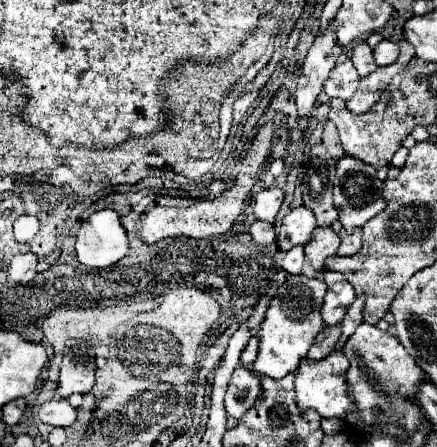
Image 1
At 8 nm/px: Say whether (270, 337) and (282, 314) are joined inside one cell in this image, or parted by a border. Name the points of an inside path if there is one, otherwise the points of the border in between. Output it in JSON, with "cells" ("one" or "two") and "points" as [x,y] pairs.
{"cells":"one","points":[[281,327]]}

